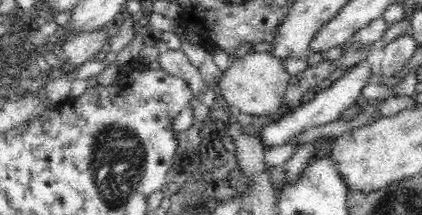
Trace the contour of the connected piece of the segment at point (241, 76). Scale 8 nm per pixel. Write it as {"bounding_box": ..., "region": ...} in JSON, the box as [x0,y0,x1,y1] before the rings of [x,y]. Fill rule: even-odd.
{"bounding_box":[218,51,291,116],"region":[[[268,51],[251,52],[231,62],[218,79],[221,96],[236,113],[275,116],[283,108],[283,99],[291,76],[284,69],[282,60]]]}

